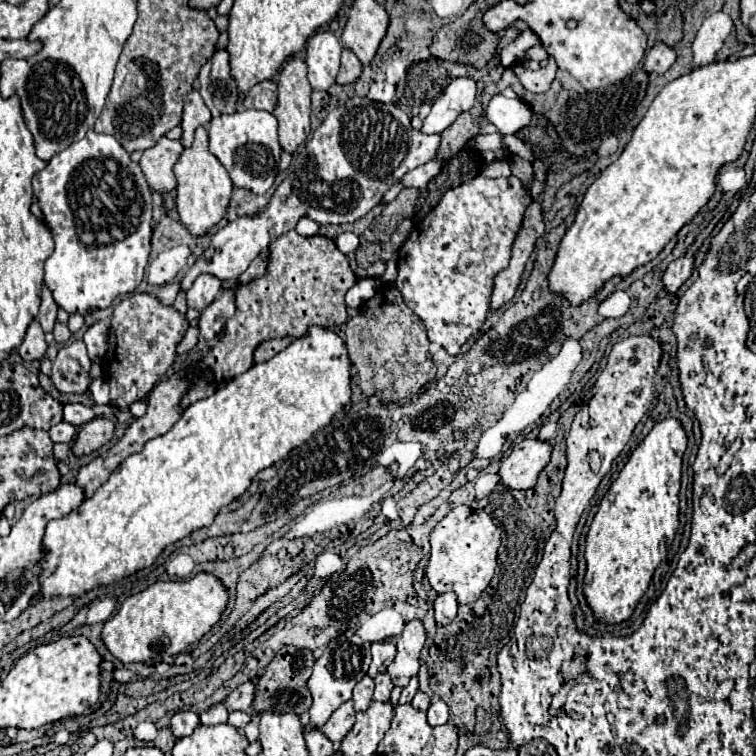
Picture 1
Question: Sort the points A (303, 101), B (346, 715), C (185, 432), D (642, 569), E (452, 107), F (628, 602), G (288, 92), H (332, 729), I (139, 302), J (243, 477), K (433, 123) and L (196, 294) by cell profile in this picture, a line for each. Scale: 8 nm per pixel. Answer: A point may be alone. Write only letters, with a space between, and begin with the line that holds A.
A G
B H
C J
D F
E K
I
L

